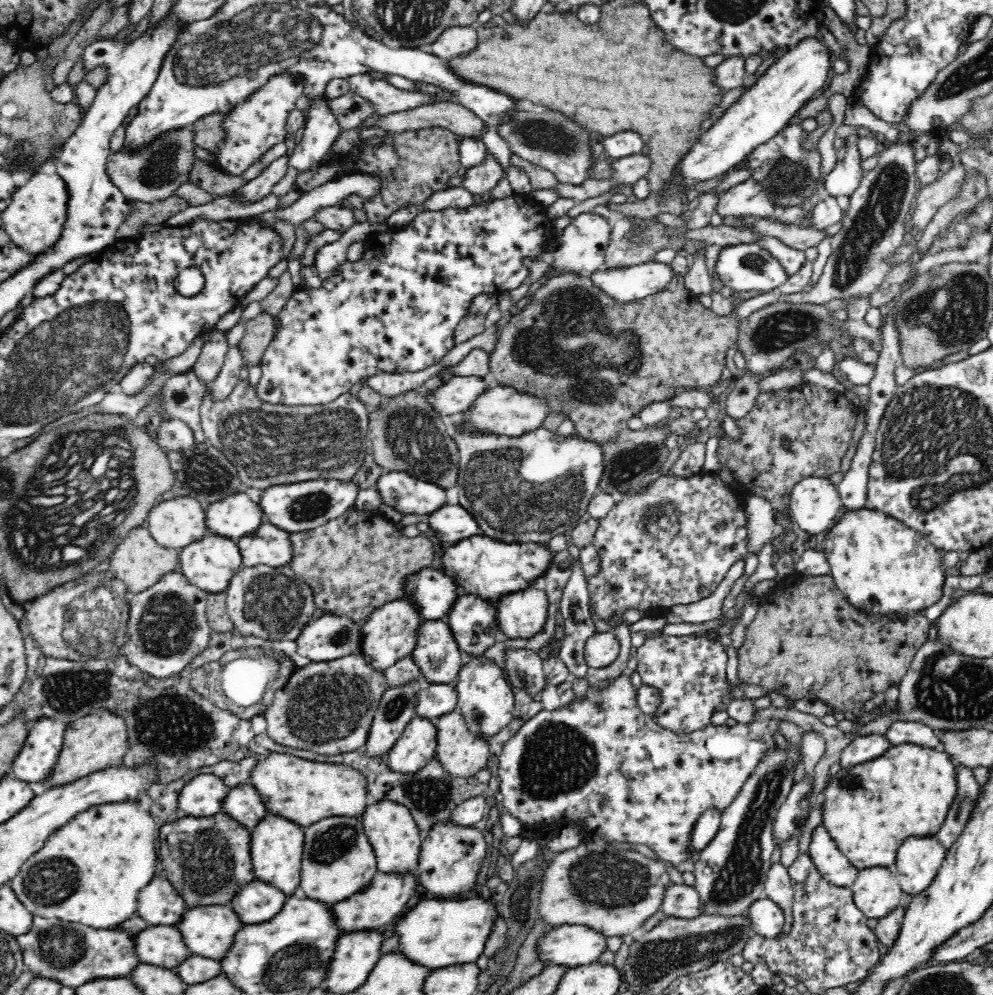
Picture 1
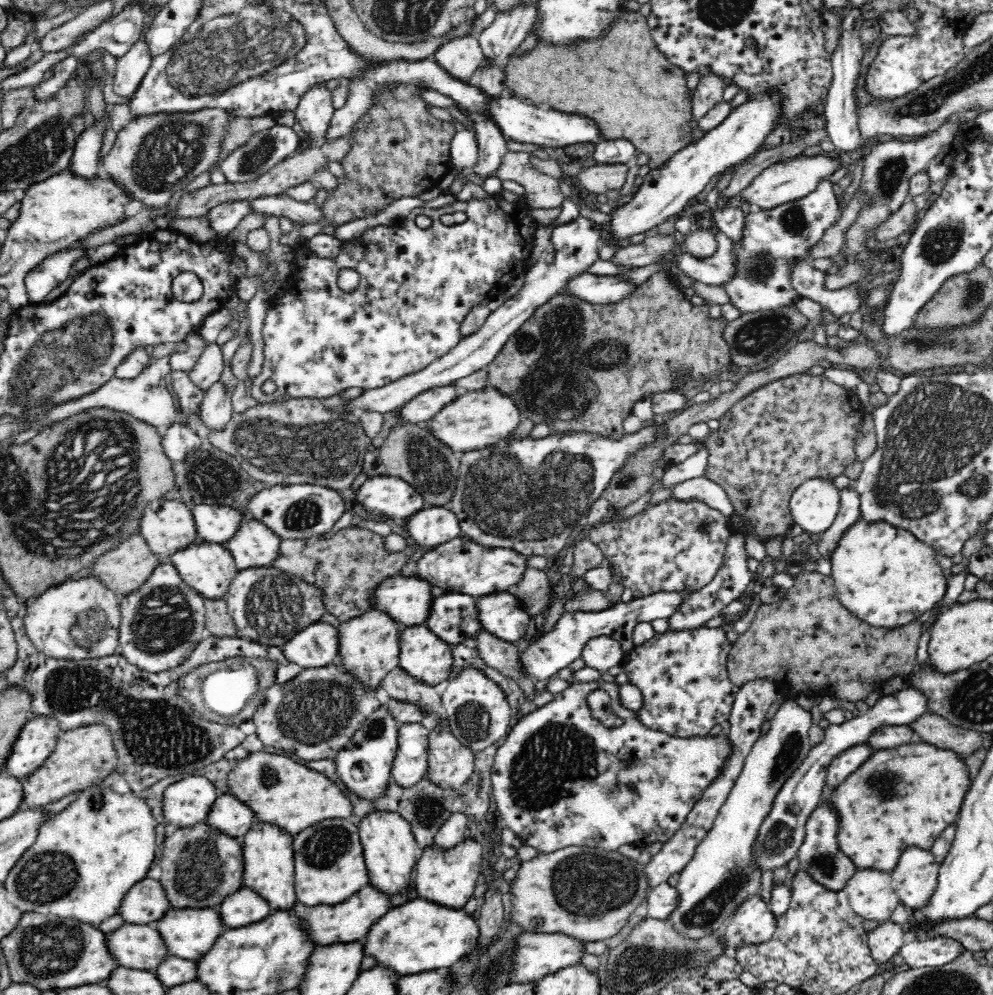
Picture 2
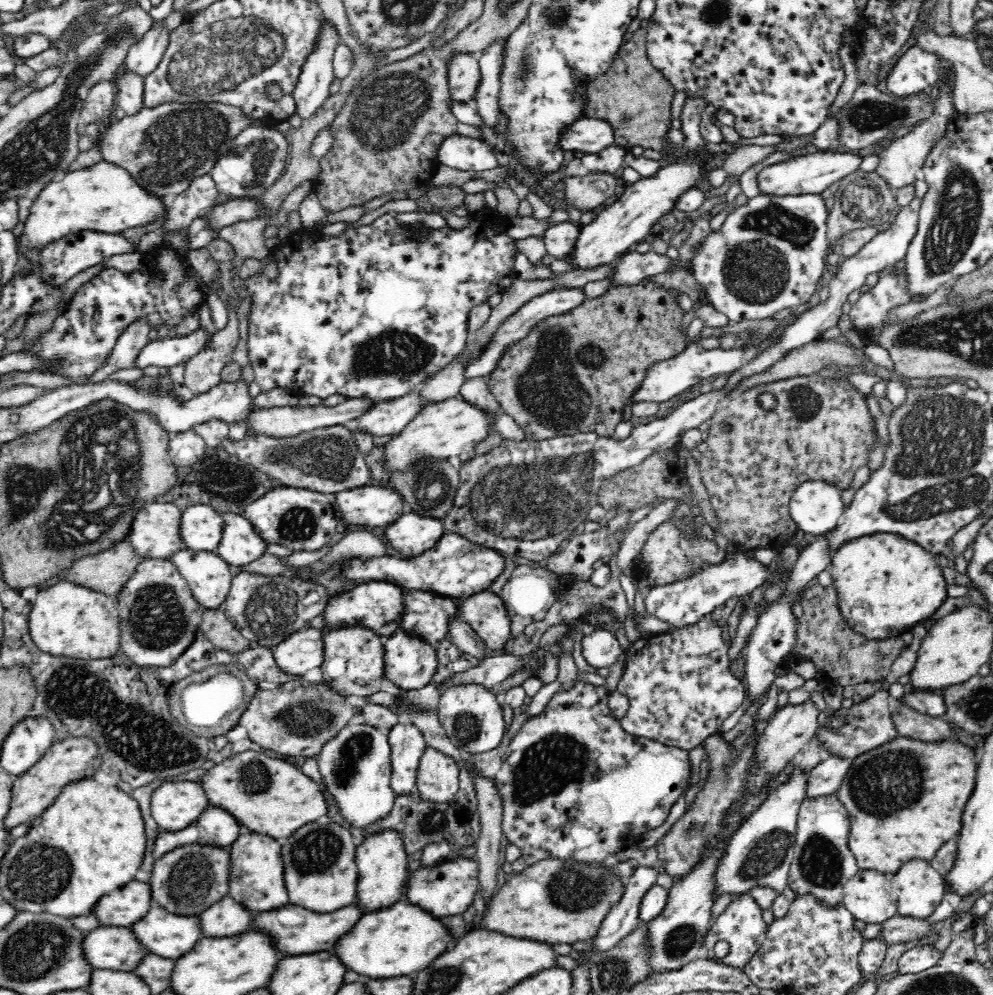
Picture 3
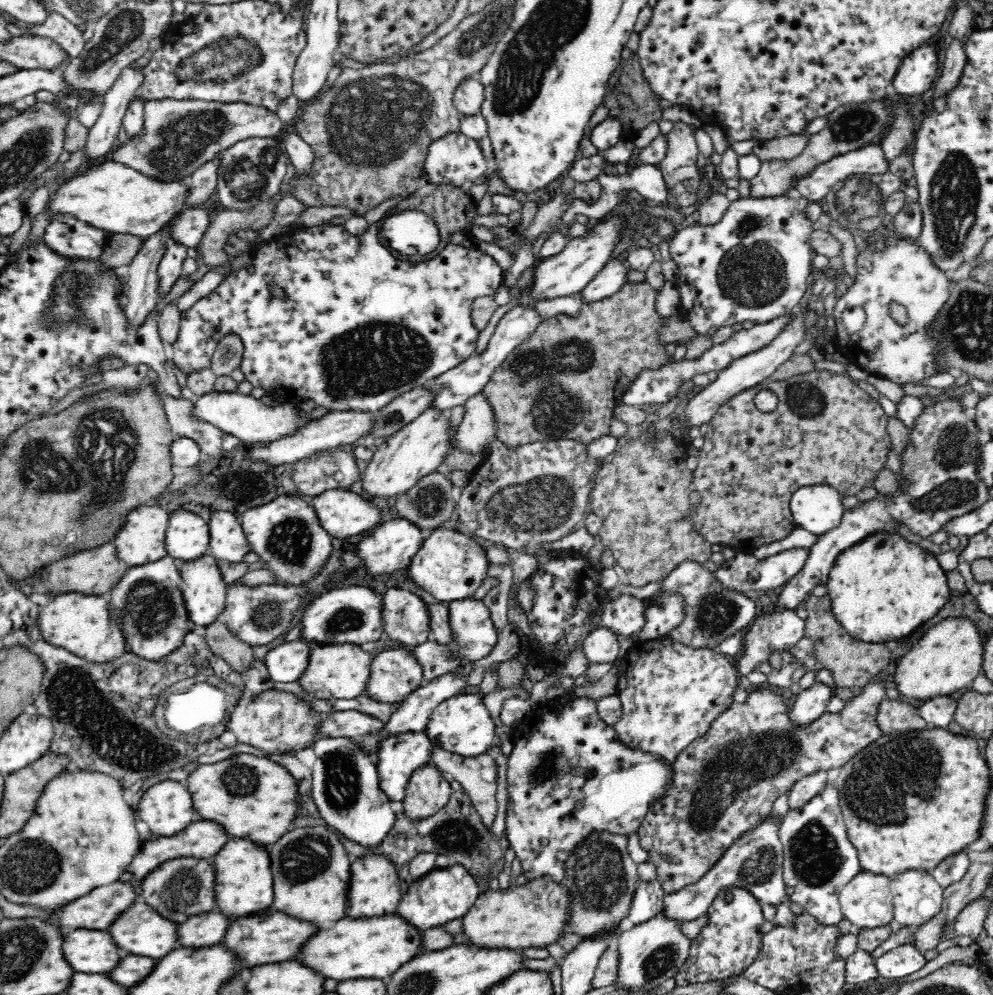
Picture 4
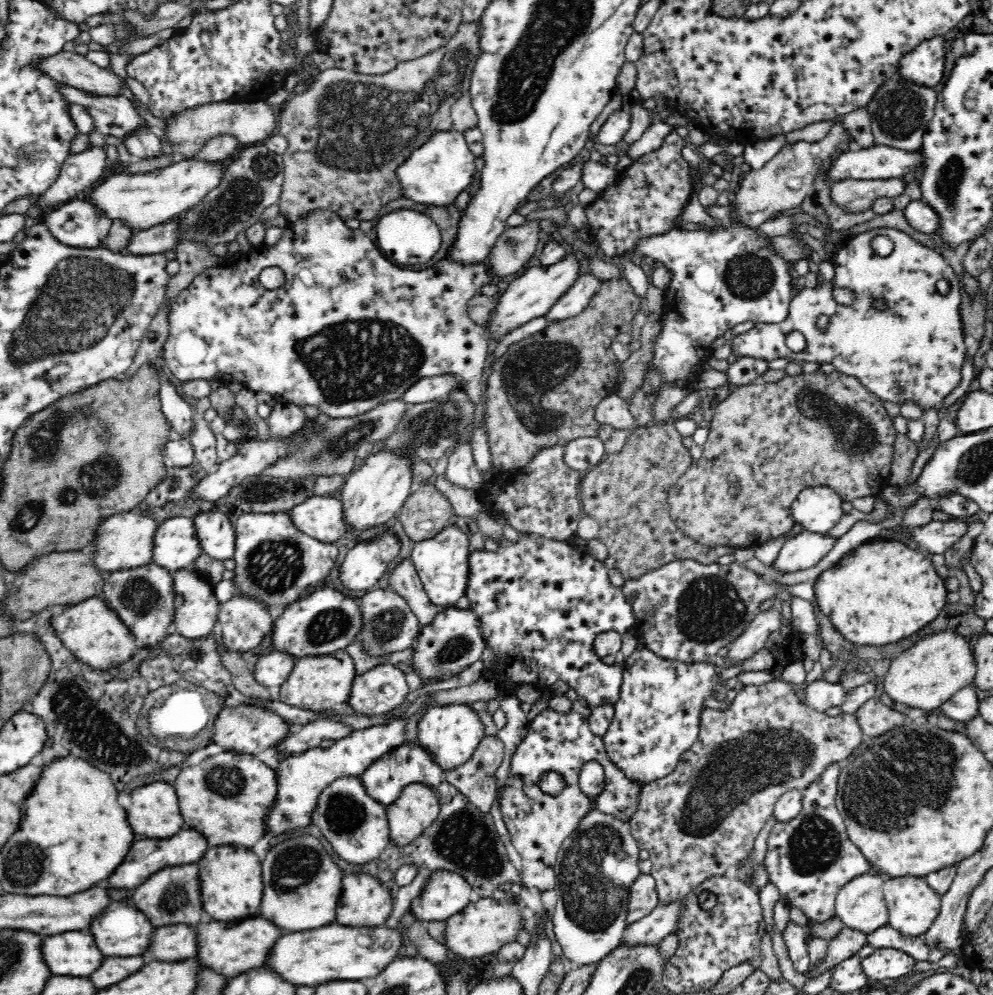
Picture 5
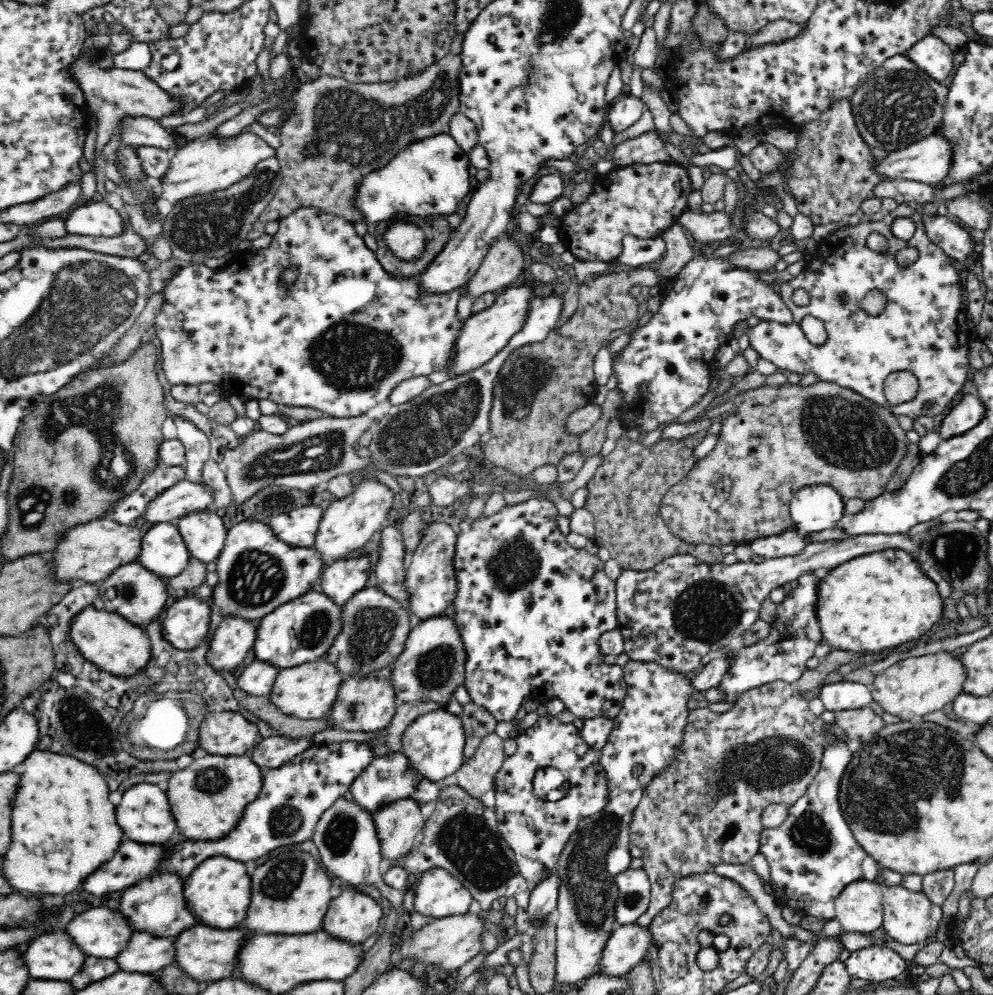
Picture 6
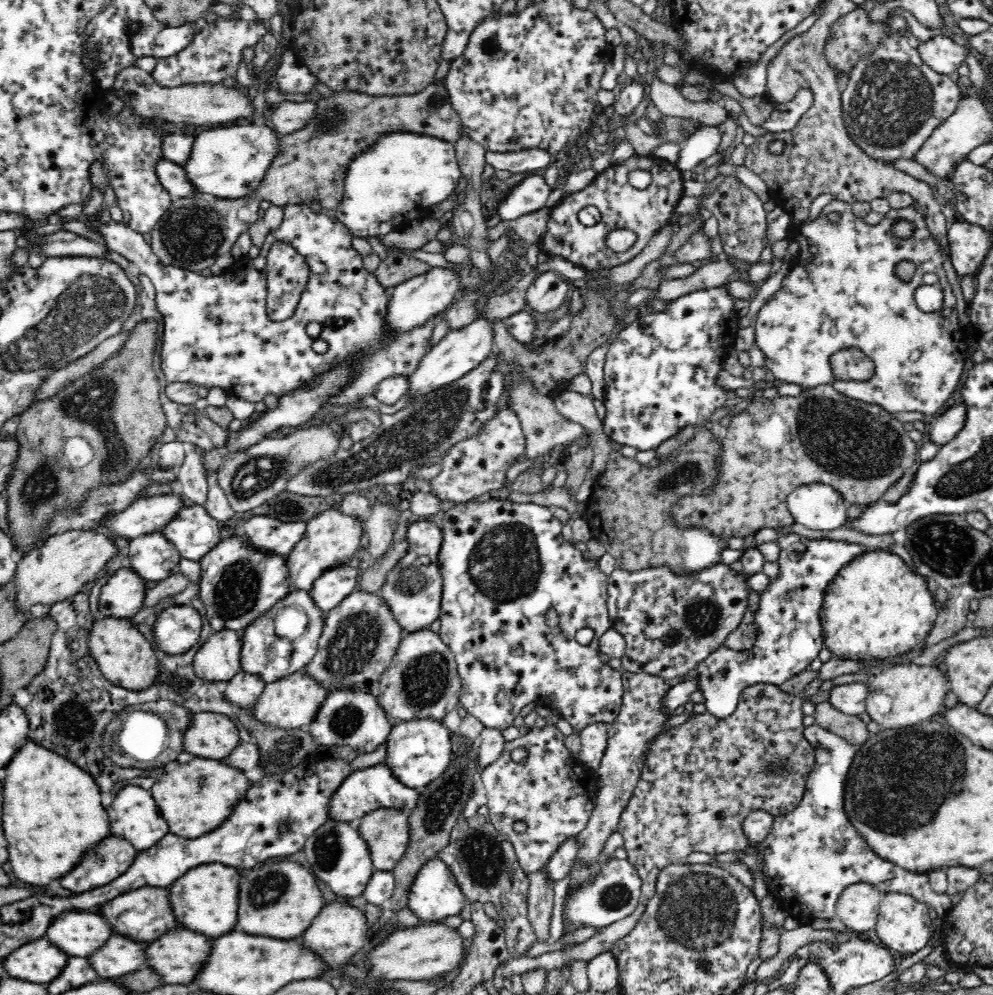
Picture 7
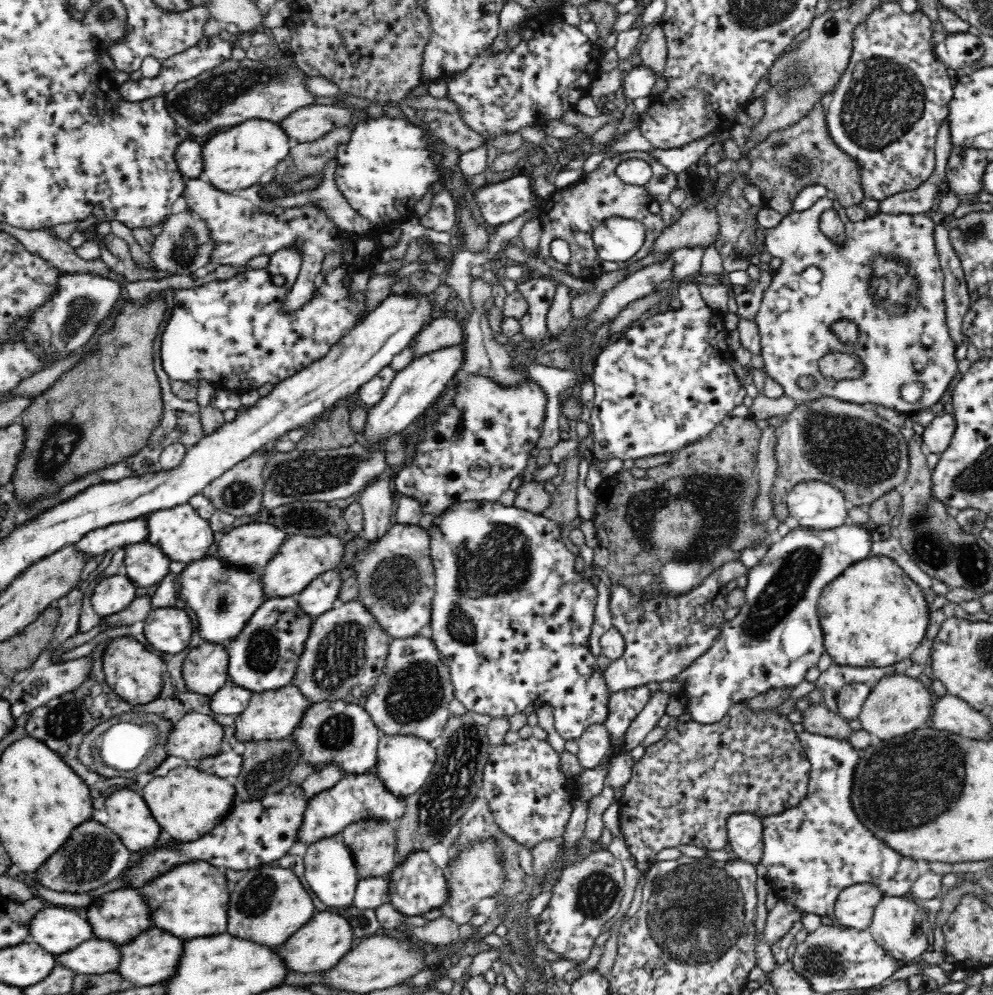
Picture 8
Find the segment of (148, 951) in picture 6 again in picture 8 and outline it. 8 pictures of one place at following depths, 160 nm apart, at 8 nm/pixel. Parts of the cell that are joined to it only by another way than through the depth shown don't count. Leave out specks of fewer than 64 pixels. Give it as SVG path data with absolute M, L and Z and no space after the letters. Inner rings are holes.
M90 940L84 942L80 948L72 952L64 952L63 955L56 955L56 964L62 963L72 968L76 974L103 975L116 972L122 964L122 948L110 940Z

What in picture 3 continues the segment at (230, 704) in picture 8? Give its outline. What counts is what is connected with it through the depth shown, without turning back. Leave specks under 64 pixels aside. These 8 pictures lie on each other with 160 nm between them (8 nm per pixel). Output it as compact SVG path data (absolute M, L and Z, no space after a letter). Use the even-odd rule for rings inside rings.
M305 628L294 632L273 648L277 664L294 677L321 668L325 660L322 628Z

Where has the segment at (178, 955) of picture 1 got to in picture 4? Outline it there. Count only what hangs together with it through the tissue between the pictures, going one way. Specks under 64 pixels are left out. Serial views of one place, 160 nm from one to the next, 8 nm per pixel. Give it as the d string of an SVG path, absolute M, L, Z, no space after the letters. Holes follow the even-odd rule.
M66 930L64 955L76 973L109 974L123 960L124 952L108 930Z

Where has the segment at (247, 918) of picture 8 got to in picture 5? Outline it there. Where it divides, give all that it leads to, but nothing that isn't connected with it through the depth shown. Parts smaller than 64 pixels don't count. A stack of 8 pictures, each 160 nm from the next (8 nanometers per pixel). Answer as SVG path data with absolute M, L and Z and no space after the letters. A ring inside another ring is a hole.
M294 834L272 846L268 858L262 860L262 878L264 902L260 914L278 922L278 926L284 930L312 930L336 920L344 872L334 862L331 847L326 846L320 838L312 834Z

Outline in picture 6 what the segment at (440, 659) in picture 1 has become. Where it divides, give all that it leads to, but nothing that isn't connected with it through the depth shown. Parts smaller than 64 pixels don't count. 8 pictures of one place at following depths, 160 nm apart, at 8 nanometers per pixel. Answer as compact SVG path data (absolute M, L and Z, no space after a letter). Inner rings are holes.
M372 676L347 677L339 689L339 699L332 706L328 715L334 730L347 732L378 732L390 724L400 705L397 691L390 678Z

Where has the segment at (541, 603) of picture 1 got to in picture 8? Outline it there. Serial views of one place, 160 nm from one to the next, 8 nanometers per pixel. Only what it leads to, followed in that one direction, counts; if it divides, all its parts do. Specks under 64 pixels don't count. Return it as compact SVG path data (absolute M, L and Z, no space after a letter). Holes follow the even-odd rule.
M407 636L395 638L383 674L377 680L372 694L368 696L365 708L372 715L374 723L384 734L415 733L430 742L440 737L451 718L450 702L455 698L455 687L447 661L431 638Z

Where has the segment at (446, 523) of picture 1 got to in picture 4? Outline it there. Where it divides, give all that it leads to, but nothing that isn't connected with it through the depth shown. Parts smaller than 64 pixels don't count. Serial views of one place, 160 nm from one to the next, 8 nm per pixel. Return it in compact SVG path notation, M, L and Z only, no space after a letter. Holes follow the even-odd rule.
M398 517L383 522L362 537L355 548L355 554L362 565L368 567L370 573L393 573L396 570L405 569L411 563L411 558L422 548L424 540L426 536L420 526L414 521Z

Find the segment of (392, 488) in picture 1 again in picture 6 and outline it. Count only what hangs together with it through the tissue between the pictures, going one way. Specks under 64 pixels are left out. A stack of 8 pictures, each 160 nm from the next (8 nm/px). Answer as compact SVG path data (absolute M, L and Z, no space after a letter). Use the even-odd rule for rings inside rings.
M324 504L303 506L282 516L274 516L267 522L280 539L293 545L314 547L324 510Z

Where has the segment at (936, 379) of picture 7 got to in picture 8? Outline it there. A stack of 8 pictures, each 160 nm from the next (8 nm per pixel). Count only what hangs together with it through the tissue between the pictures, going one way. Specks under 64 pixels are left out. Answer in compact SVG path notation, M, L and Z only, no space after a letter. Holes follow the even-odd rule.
M826 197L804 212L792 212L786 215L775 228L762 230L761 246L772 257L779 258L782 263L777 272L772 274L772 281L764 292L759 312L754 318L758 327L761 342L761 357L765 364L767 376L783 386L786 396L798 402L816 399L820 395L828 395L842 401L865 406L884 406L905 415L919 410L932 408L942 400L948 392L952 380L958 374L958 358L956 358L956 342L952 339L948 327L947 308L944 300L944 273L941 269L936 246L934 245L934 220L924 213L912 215L882 214L866 218L864 221L850 221L847 210L836 199ZM828 209L835 210L846 228L846 238L842 244L834 242L820 230L821 215ZM816 266L822 272L820 282L808 282L804 272ZM848 322L858 329L856 340L844 343L835 332L835 325ZM923 335L930 336L933 343L926 346L922 343ZM836 351L852 352L860 355L866 363L869 375L858 380L833 382L826 378L819 369L819 360L828 353ZM800 378L812 378L814 388L800 388ZM906 382L918 382L924 392L921 398L909 403L900 395L900 388Z

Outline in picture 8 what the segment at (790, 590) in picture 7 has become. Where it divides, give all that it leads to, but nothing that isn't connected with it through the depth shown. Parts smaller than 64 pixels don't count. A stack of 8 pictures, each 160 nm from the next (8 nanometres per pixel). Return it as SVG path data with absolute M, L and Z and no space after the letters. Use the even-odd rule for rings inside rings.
M847 521L830 530L816 530L800 525L766 548L760 554L760 561L747 574L748 582L743 588L745 600L740 612L724 624L723 634L712 648L676 680L682 685L679 695L688 699L686 711L690 713L691 719L701 724L715 724L723 720L730 708L740 700L750 700L768 692L770 688L798 686L805 680L807 672L817 666L825 650L818 616L822 591L855 562L870 557L872 543L868 526L858 526Z

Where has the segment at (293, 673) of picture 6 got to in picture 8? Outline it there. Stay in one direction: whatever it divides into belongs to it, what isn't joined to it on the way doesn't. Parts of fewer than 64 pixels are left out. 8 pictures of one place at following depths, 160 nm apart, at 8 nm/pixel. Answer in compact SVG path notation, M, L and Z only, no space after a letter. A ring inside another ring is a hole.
M288 684L282 688L266 690L260 694L254 694L248 708L237 715L236 727L238 742L246 742L250 739L284 739L295 732L295 729L303 722L304 714L312 706L312 702L302 693L296 684Z

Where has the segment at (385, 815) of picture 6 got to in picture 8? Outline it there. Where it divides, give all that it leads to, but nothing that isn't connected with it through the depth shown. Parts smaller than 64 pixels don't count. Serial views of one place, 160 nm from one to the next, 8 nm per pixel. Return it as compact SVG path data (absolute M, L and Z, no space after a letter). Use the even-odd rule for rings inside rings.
M362 819L343 830L354 853L359 877L388 876L396 864L396 824L386 819Z

